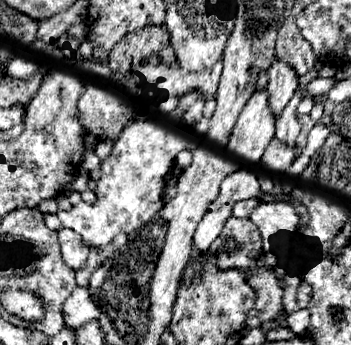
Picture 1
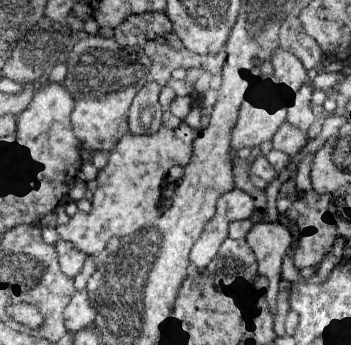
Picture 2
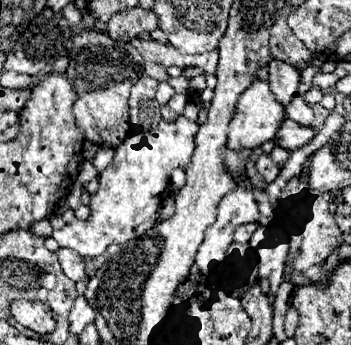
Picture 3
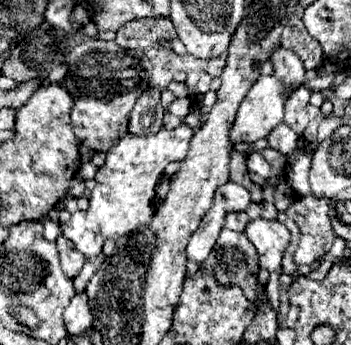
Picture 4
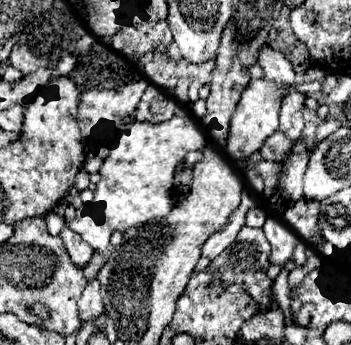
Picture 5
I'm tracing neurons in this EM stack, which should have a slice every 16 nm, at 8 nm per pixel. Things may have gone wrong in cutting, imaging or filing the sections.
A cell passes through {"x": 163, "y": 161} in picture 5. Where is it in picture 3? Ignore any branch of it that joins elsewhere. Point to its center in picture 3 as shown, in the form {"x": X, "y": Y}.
{"x": 124, "y": 209}

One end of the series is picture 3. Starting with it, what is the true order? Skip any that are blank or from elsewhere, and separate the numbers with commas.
3, 1, 2, 4, 5

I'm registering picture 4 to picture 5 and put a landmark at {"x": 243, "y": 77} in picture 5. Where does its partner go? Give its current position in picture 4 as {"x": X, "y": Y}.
{"x": 253, "y": 72}

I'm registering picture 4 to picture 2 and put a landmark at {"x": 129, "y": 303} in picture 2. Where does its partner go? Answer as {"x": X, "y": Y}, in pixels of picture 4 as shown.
{"x": 128, "y": 309}

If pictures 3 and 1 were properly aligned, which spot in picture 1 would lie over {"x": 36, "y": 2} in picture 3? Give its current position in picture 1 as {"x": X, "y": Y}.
{"x": 25, "y": 34}

